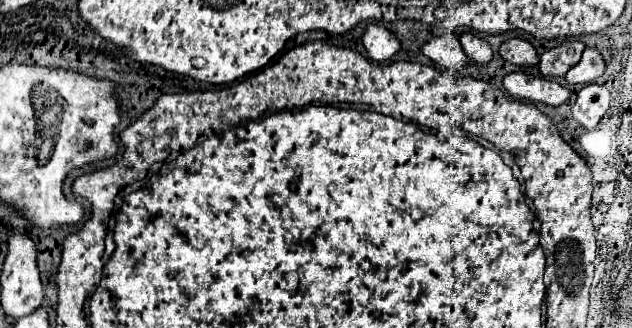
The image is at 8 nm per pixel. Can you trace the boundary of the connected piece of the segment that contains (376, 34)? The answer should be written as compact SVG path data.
M368 24L362 36L362 42L364 42L364 48L368 50L368 58L374 62L390 60L400 50L398 38L382 24Z

